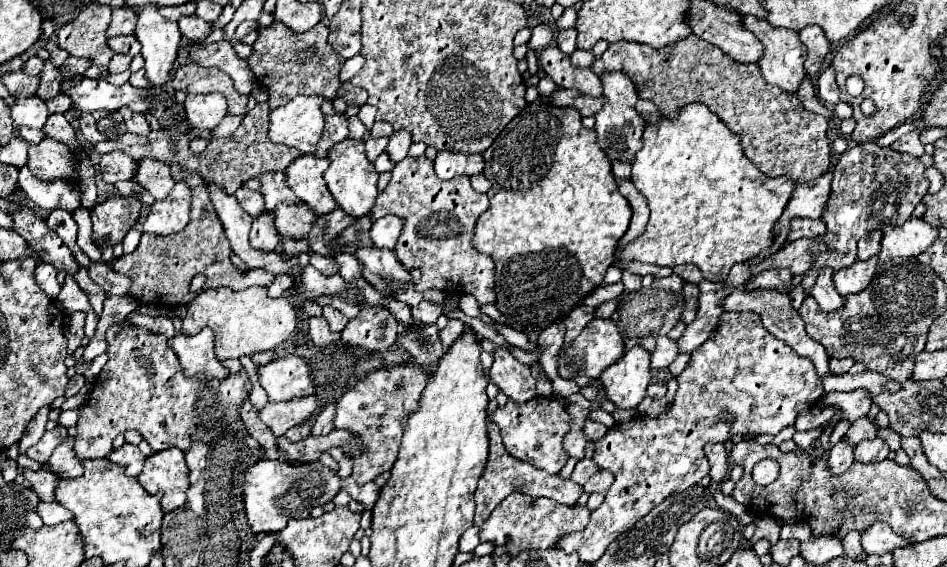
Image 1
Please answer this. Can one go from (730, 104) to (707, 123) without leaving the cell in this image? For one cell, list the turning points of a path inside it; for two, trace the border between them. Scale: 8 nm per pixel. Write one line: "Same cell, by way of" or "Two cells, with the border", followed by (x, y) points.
Two cells, with the border (686, 106), (693, 103), (705, 104), (713, 114), (716, 114), (729, 127), (729, 130), (733, 131), (733, 134), (737, 135)

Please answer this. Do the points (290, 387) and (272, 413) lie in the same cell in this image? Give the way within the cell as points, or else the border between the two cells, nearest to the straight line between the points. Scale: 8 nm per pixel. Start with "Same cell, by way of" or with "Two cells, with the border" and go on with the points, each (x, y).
Two cells, with the border (269, 401), (288, 402), (300, 397), (314, 395)

